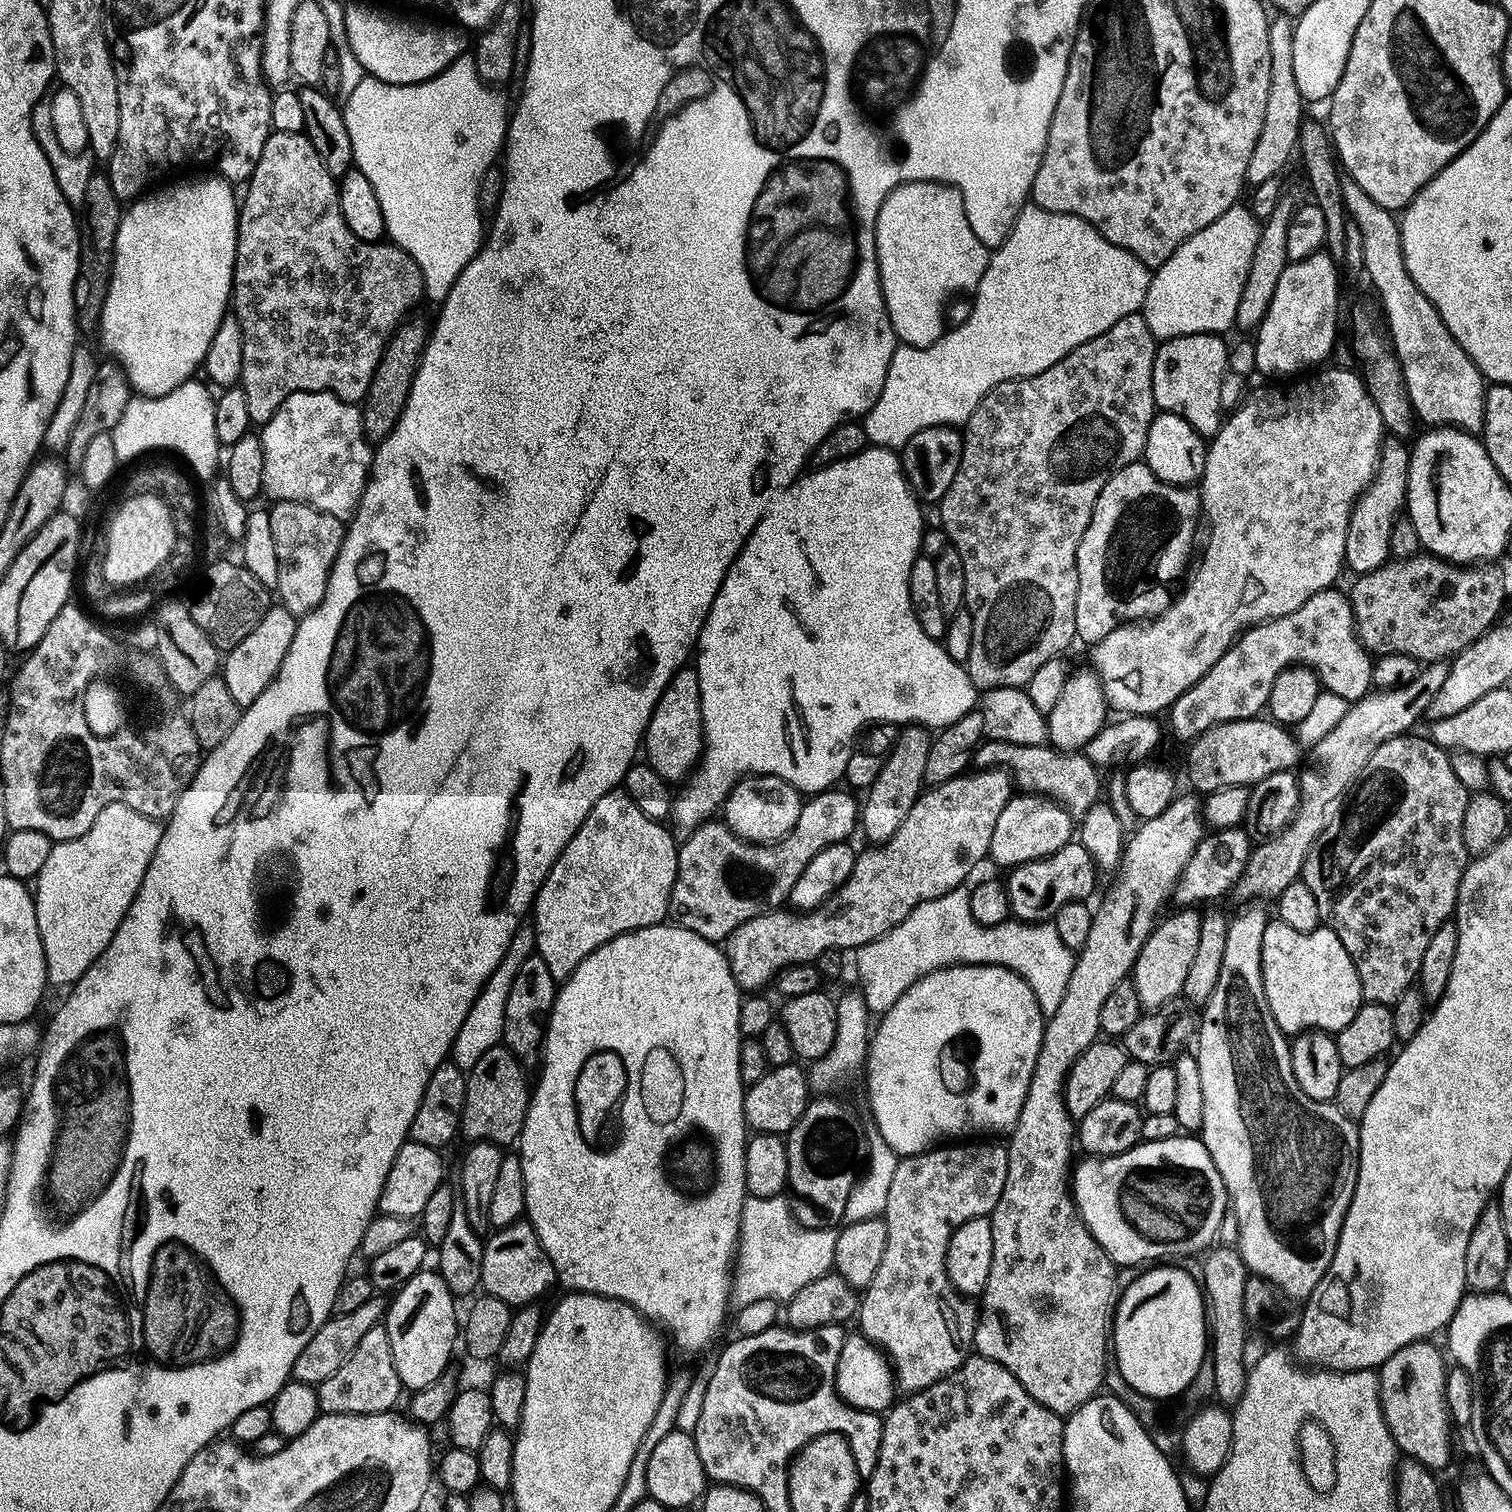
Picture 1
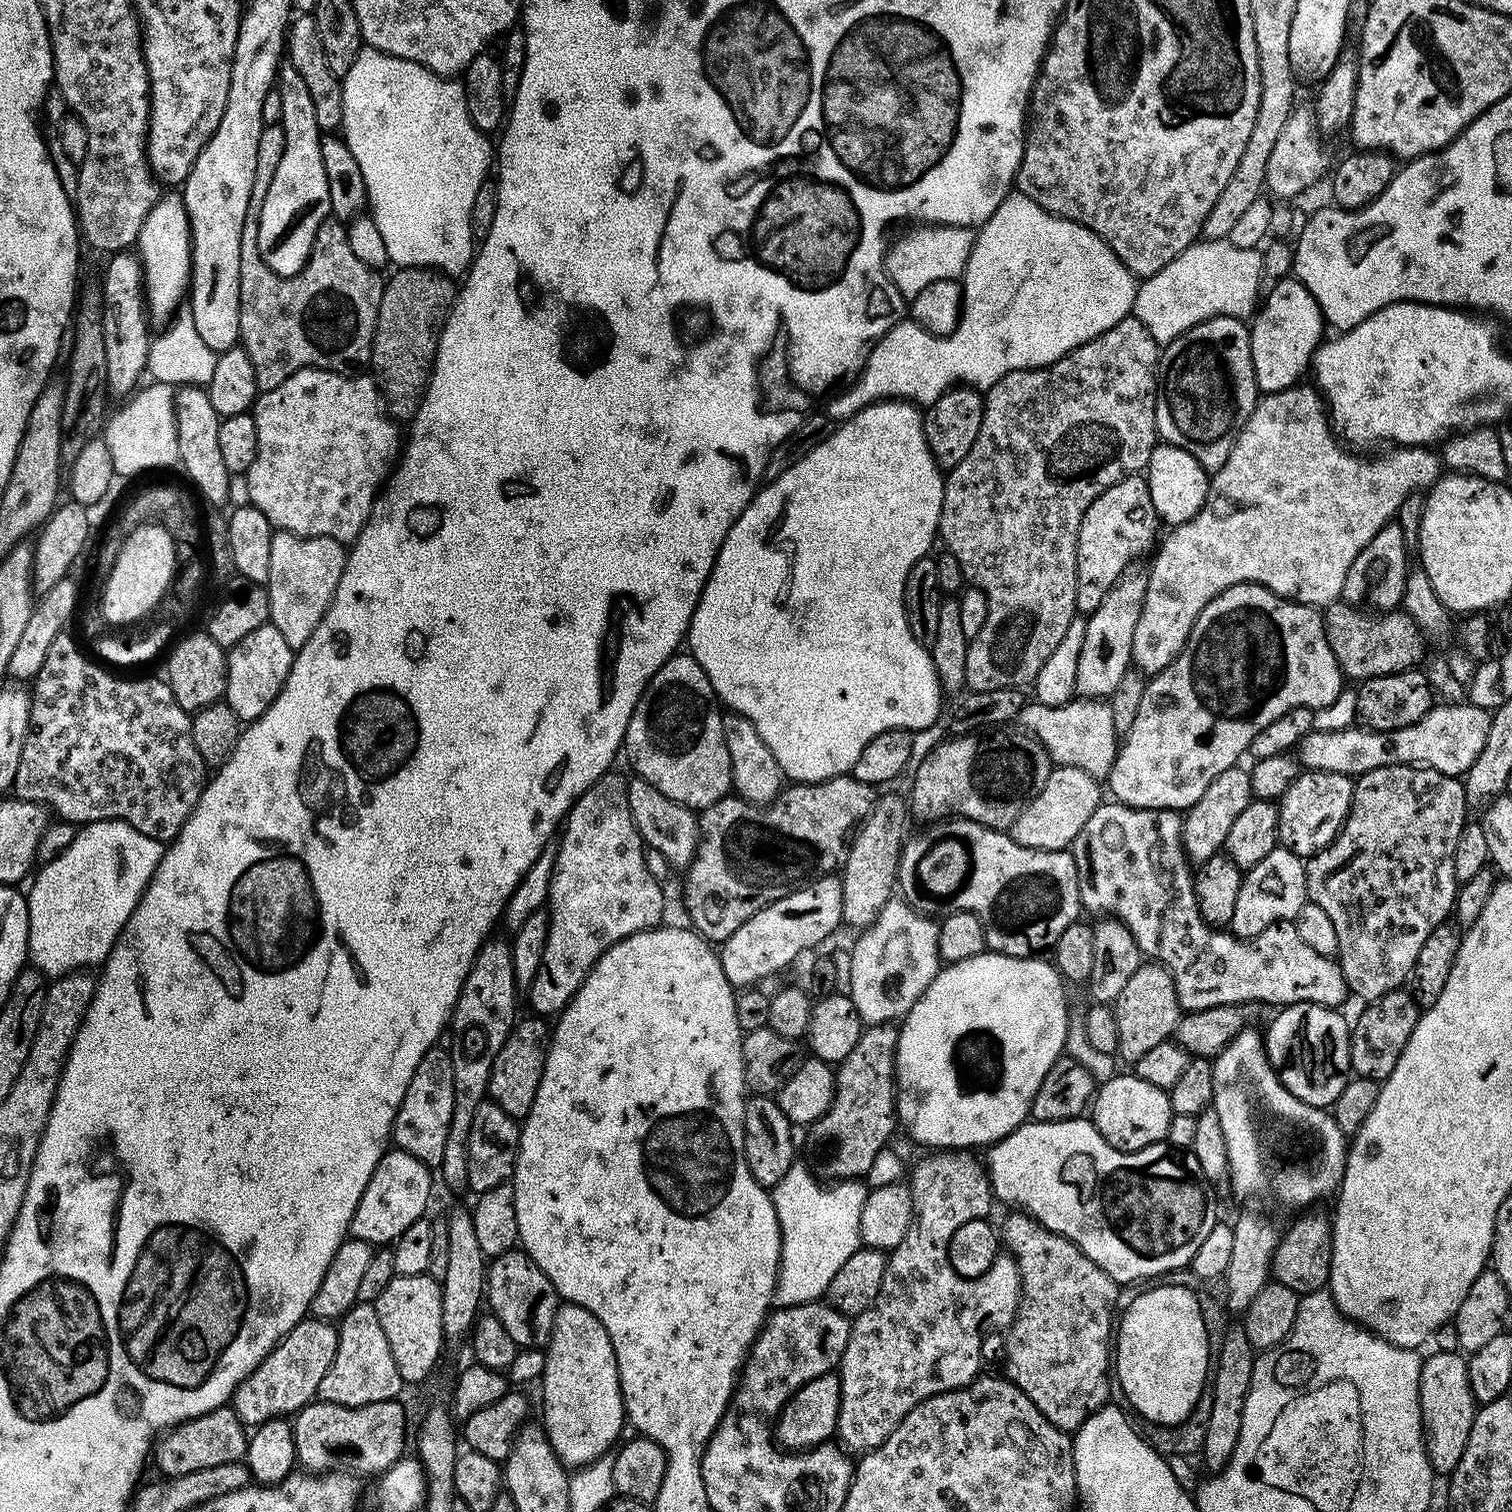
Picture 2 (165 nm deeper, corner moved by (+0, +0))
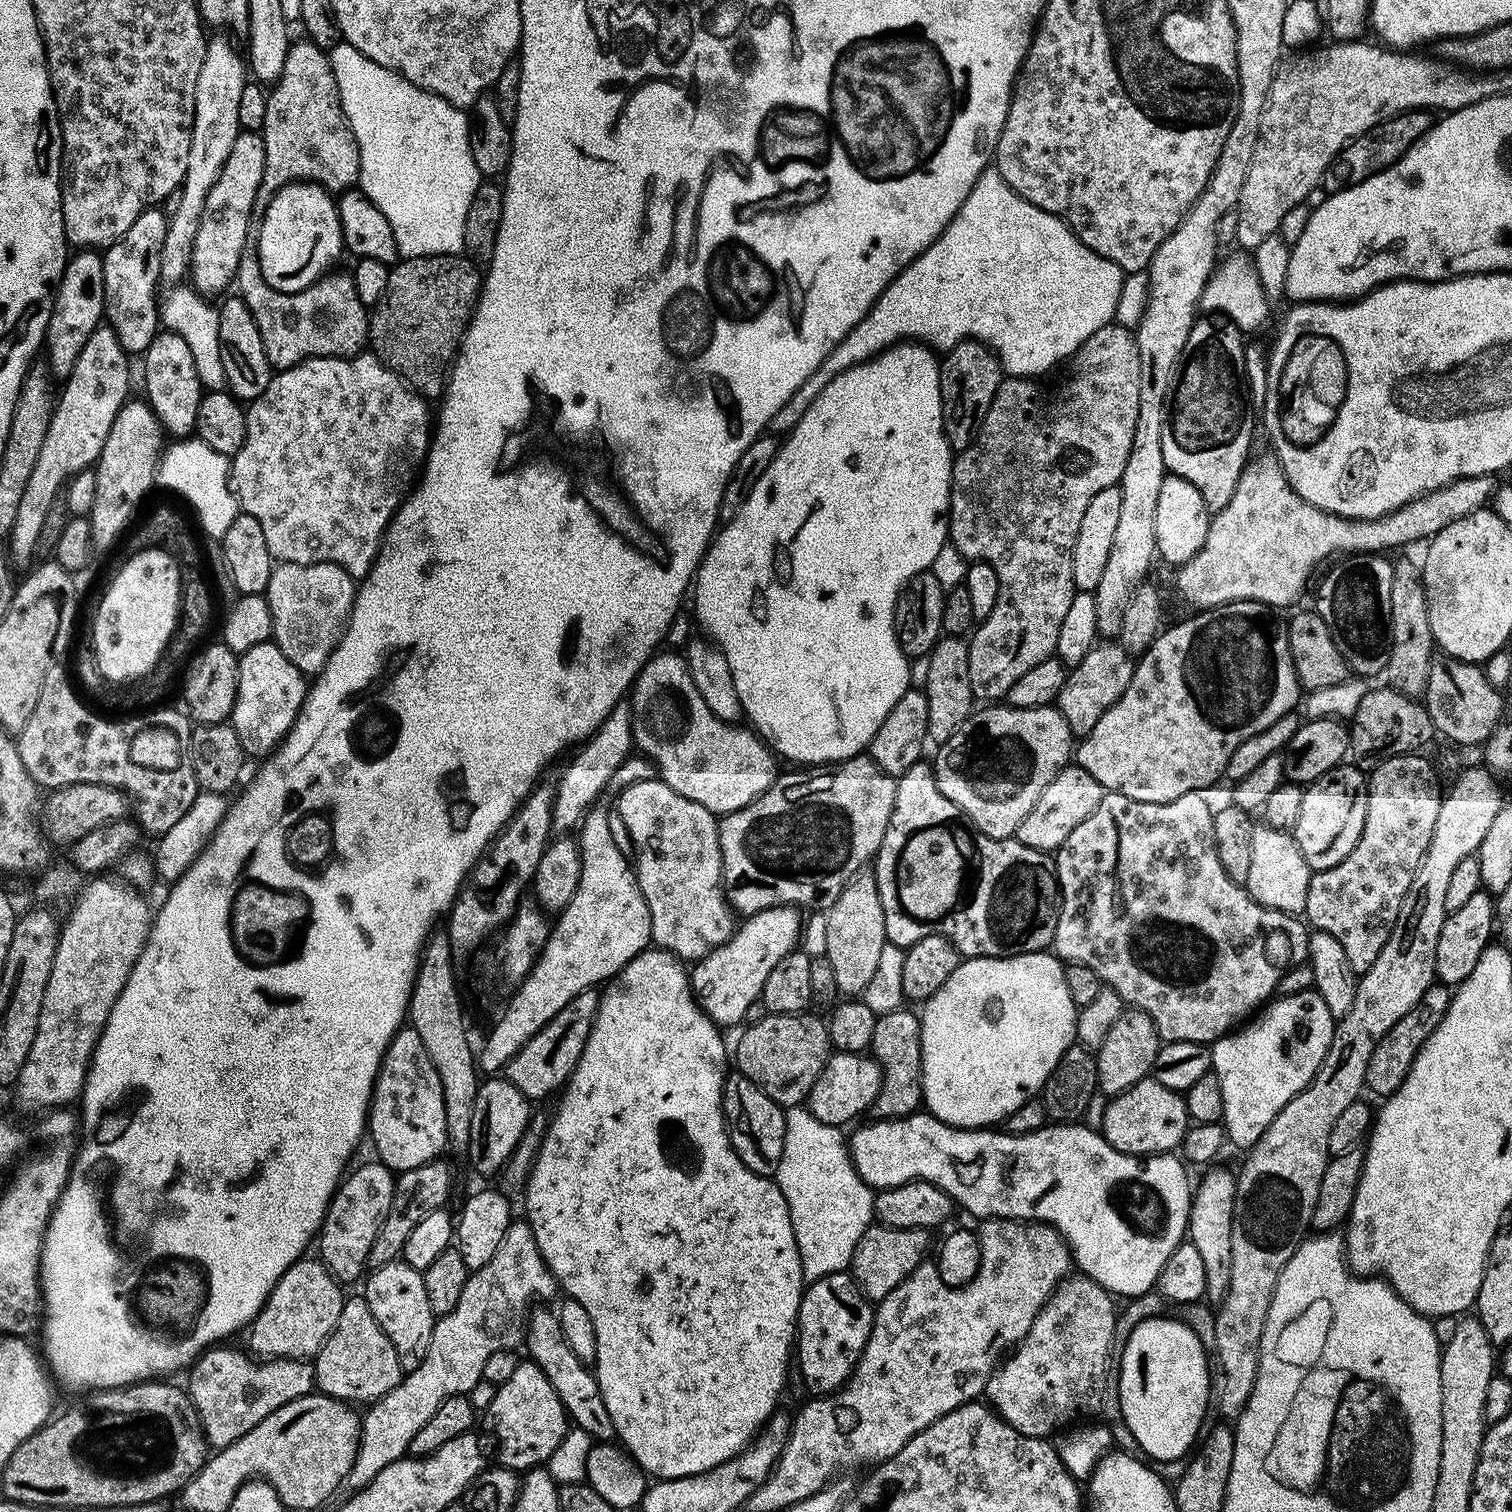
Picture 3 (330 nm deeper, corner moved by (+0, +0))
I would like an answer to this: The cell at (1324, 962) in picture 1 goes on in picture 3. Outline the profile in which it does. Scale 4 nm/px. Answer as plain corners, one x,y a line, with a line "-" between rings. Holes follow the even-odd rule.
1105,791
1102,802
1094,806
1094,814
1085,818
1054,853
1056,880
1060,884
1060,913
1058,930
1054,930
1051,947
1065,965
1085,964
1094,970
1100,981
1113,988
1124,999
1125,1005
1145,1012
1154,1022
1161,1041
1211,1045
1220,1037
1228,1035
1241,1022
1247,1021
1275,993
1278,982
1297,959
1296,952
1305,951
1306,928
1303,923
1300,925
1296,921
1299,919
1295,915
1262,907
1249,894
1245,885
1235,884
1226,874
1226,870
1222,870
1218,862
1218,846
1214,842
1214,808
1202,797
1200,792
1191,792
1182,794
1182,798
1174,798
1174,802
1147,804
1134,798
1126,798
1126,794

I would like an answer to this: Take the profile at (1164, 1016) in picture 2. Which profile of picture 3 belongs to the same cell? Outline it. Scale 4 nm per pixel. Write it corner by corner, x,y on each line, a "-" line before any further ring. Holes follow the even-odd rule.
1125,1010
1105,1041
1095,1049
1096,1057
1096,1084
1105,1092
1105,1097
1111,1098
1130,1090
1139,1080
1145,1079
1155,1069
1158,1050
1162,1041
1154,1022
1150,1017
1139,1010

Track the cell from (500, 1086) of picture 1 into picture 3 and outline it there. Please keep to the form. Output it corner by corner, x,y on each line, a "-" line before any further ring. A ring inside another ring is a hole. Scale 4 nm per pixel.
596,990
578,994
578,998
562,1006
562,1010
558,1010
558,1014
554,1014
554,1018
550,1018
550,1022
546,1022
546,1026
542,1026
542,1030
538,1030
538,1034
534,1034
534,1038
530,1038
530,1042
526,1042
526,1046
522,1046
522,1050
518,1050
518,1054
514,1054
514,1058
510,1058
510,1062
503,1068
506,1079
518,1086
528,1101
537,1102
552,1095
555,1097
568,1083
590,1038
600,997
601,993

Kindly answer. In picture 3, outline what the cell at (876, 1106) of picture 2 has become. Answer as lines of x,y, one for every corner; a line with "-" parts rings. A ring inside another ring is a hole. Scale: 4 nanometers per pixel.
908,1006
879,1013
874,1026
870,1056
880,1063
880,1068
884,1071
884,1082
878,1098
872,1103
871,1111
876,1112
877,1117
886,1120
897,1120
912,1115
921,1107
924,1099
920,1016
912,1013

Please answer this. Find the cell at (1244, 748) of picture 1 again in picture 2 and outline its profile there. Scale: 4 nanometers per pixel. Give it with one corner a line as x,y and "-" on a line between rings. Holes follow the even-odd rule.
1440,702
1412,725
1391,732
1371,731
1364,726
1329,732
1313,730
1300,740
1298,760
1305,769
1314,772
1337,772
1353,778
1395,764
1415,764
1442,774
1463,777
1468,768
1474,766
1478,754
1482,754
1491,721
1487,708
1479,708
1470,702

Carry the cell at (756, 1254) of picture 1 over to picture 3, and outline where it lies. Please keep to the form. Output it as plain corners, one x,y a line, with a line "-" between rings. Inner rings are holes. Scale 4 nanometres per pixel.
804,1106
787,1109
784,1121
786,1142
774,1179
790,1210
805,1281
811,1282
851,1265
858,1242
874,1220
874,1192
852,1165
849,1141
837,1125
818,1122

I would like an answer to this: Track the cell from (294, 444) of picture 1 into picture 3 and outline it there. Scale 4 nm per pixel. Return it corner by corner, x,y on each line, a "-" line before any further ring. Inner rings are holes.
365,350
359,356
315,356
309,360
303,360
301,364
296,364
292,368
285,368
277,371
273,375
272,381
266,386
266,390
262,390
262,394
257,400
251,401
247,405
246,415
246,442
242,442
242,450
238,450
236,456
230,460
230,483
233,494
237,498
239,511
250,514
250,518
254,518
262,525
262,530
266,537
266,546
270,550
273,561
282,564
317,564
318,562
330,562
342,566
342,570
346,570
354,578
363,578
368,575
368,571
372,568
372,564
376,560
376,555
380,553
380,541
384,539
384,532
388,529
388,523
392,520
392,515
400,509
400,505
404,503
404,497
408,495
414,484
414,474
421,471
424,458
428,455
428,446
430,443
430,424
428,428
428,407
429,401
421,396
419,392
408,387
396,373
391,372
388,367
383,364
378,357
371,351

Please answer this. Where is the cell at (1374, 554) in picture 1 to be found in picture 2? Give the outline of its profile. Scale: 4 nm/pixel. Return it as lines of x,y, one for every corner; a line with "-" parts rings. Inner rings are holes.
1396,522
1387,524
1350,562
1350,570
1346,574
1346,582
1342,593
1345,604
1363,606
1368,610
1379,610
1381,613
1390,612
1401,607
1404,599
1404,580
1408,577
1410,549
1404,545
1400,525

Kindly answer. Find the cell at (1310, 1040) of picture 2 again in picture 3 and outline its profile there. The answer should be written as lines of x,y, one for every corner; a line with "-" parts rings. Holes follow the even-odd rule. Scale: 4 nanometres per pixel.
1309,990
1273,999
1243,1026
1211,1045
1212,1071
1222,1086
1222,1123
1231,1147
1256,1147
1270,1122
1316,1077
1330,1050
1333,1031
1334,1017
1326,1002

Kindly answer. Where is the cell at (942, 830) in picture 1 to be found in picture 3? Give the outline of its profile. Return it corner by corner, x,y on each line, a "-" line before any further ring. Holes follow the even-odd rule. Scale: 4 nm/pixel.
984,706
981,712
980,709
973,711
956,733
935,749
934,771
938,790
959,806
976,829
995,840
1007,840
1015,837
1022,818
1034,810
1034,802
1042,798
1042,790
1054,782
1063,768
1069,767
1074,756
1074,737
1059,707
996,707
1000,706

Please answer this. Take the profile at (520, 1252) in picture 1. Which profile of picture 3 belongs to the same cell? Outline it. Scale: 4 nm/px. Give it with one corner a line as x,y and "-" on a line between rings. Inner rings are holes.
536,1306
528,1313
528,1326
523,1347
528,1348
527,1359
536,1364
546,1378
554,1386
564,1411
568,1413
571,1423
581,1428
596,1442
612,1442
617,1439
616,1427
610,1418
610,1410
606,1410
606,1402
600,1397
600,1387
596,1381
596,1373
585,1361
570,1350
570,1342
566,1342
566,1334
562,1334
560,1317
548,1306

